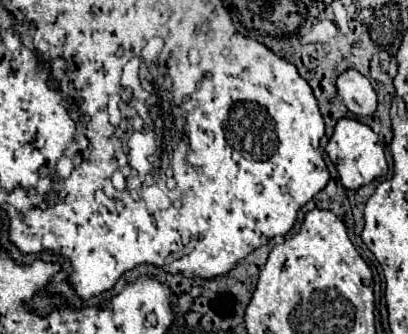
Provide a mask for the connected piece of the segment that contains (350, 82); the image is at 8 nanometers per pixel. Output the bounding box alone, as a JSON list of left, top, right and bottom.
[337,70,377,116]

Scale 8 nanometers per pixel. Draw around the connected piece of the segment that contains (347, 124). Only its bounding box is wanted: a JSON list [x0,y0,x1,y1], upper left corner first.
[325,118,387,190]

